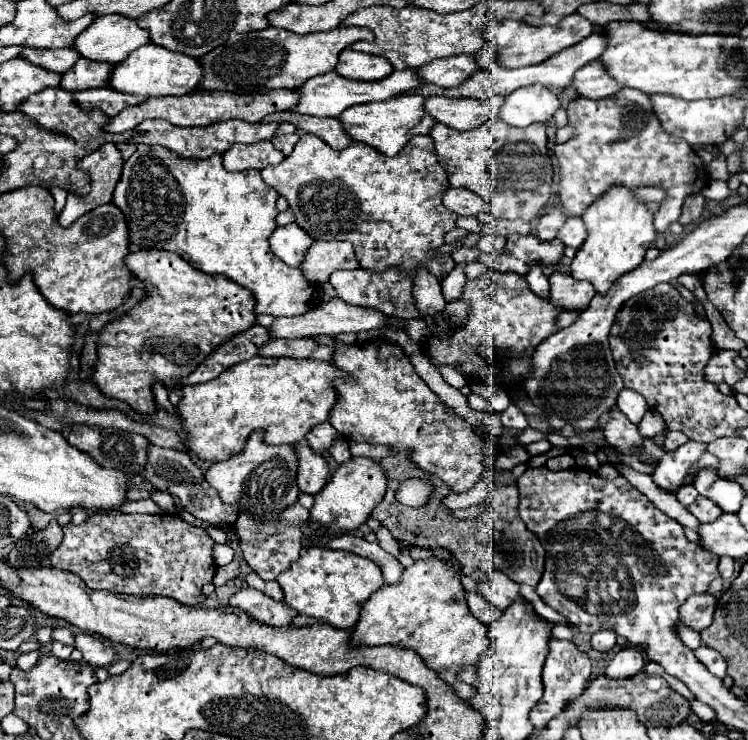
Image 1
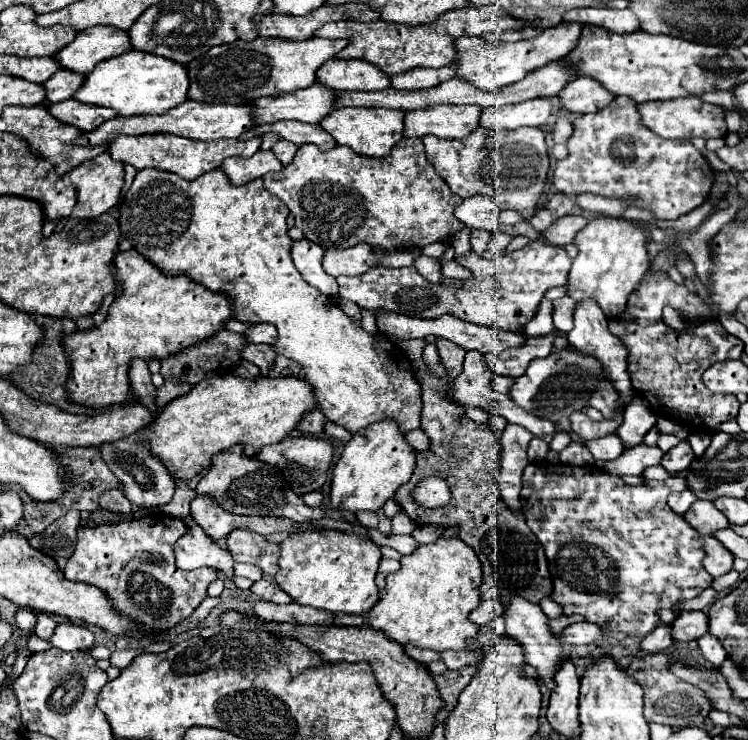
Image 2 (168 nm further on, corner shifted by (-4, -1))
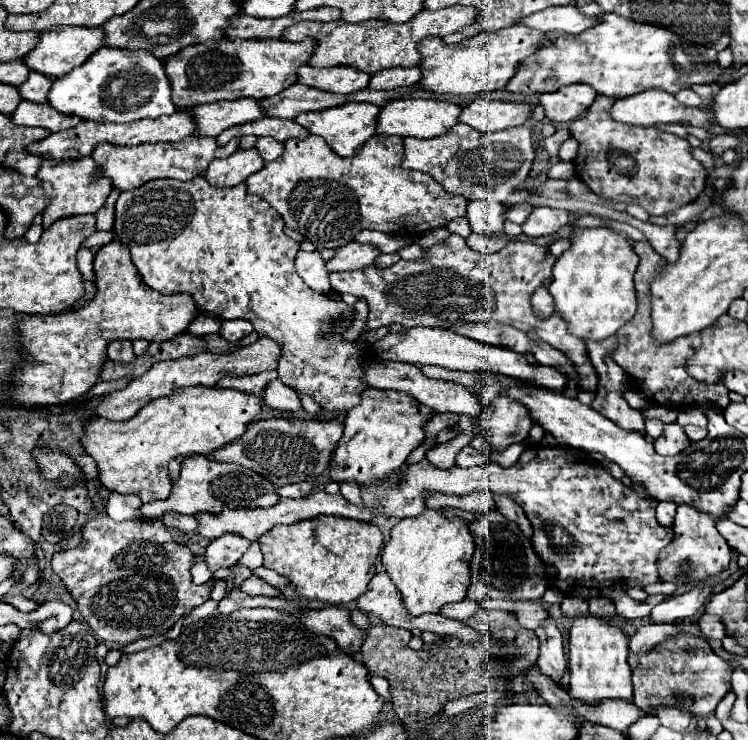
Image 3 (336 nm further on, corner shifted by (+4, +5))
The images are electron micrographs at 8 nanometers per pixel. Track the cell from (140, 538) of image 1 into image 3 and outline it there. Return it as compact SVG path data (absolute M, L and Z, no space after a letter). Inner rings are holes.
M98 515L84 527L82 533L84 537L78 547L60 551L52 557L52 569L70 591L82 619L94 629L98 639L128 645L144 637L166 633L182 615L210 599L214 583L192 583L192 551L186 545L176 543L160 521L132 519L116 523L106 515Z

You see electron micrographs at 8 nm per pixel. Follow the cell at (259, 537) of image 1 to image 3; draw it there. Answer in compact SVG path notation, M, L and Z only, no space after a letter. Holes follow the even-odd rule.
M222 535L218 539L214 539L208 547L206 547L206 565L208 569L214 573L220 567L230 567L234 563L240 561L240 557L244 555L244 551L248 549L250 541L246 541L244 537L238 535Z

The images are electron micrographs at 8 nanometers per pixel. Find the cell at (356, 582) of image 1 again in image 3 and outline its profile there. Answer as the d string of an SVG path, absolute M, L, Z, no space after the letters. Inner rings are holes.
M318 515L316 519L308 519L304 523L294 523L288 527L276 525L266 535L260 535L258 543L264 555L264 567L280 575L288 575L292 585L306 599L320 599L324 603L350 603L368 589L370 579L376 575L376 557L380 553L384 537L380 529L372 523L346 519L346 517Z

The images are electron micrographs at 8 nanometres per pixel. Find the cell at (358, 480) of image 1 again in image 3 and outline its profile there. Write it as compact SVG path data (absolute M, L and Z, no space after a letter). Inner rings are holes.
M364 391L360 403L346 415L344 435L330 459L330 479L336 483L354 479L364 487L388 481L426 437L424 425L428 417L420 413L414 401L416 399L404 391Z

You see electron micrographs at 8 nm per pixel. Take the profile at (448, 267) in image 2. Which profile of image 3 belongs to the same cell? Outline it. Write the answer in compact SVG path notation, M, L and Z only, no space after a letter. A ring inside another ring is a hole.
M406 245L406 247L400 247L398 249L398 255L400 255L400 259L414 261L414 259L422 259L424 257L424 251L422 251L420 245Z

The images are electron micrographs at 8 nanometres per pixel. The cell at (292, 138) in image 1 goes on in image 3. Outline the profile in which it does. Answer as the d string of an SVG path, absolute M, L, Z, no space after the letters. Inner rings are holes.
M260 137L258 141L256 141L256 145L254 145L254 149L260 153L260 157L268 163L268 161L274 161L274 159L278 159L280 155L282 155L282 143L280 141L276 141L276 139L272 139L272 137Z

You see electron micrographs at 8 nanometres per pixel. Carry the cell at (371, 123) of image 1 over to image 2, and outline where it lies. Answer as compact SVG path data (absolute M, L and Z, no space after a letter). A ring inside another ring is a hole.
M342 107L334 109L324 123L320 123L338 145L348 145L356 153L366 157L386 157L392 153L394 145L404 139L404 115L402 109L380 109L380 107Z

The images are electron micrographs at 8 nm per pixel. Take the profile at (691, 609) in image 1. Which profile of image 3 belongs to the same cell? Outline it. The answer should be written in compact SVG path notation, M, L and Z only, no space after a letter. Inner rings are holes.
M662 623L662 625L642 625L632 637L630 637L630 651L650 651L652 647L658 647L662 641L674 637L678 631L678 627L672 623Z

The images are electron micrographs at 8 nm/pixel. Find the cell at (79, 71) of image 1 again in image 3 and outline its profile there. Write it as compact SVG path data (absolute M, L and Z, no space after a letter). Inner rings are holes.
M32 71L30 77L28 77L28 81L24 81L24 83L18 87L18 91L20 91L22 99L34 101L34 103L42 103L42 101L46 101L46 93L48 93L48 87L52 85L52 81L54 81L54 79L42 75L42 73Z

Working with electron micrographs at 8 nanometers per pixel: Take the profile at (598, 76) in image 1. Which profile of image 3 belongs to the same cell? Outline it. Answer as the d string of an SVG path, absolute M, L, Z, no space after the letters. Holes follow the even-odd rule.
M564 85L556 93L542 93L540 105L544 107L544 113L554 123L568 123L578 117L582 117L592 101L596 99L596 91L588 85Z

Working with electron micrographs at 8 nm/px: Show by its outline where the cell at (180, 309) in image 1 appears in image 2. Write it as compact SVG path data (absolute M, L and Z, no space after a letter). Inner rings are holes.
M136 249L118 251L114 267L122 283L122 295L110 305L106 321L88 331L76 331L64 337L64 347L68 349L68 357L72 357L68 395L72 401L94 409L136 401L128 377L134 359L162 361L172 357L210 339L230 319L228 297L224 293L212 293L186 275L164 273Z

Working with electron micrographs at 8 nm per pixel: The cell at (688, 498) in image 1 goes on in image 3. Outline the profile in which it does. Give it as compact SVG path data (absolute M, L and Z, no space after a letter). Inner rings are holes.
M658 503L656 505L656 515L662 527L672 527L674 523L674 515L676 515L676 507L672 507L672 503Z

